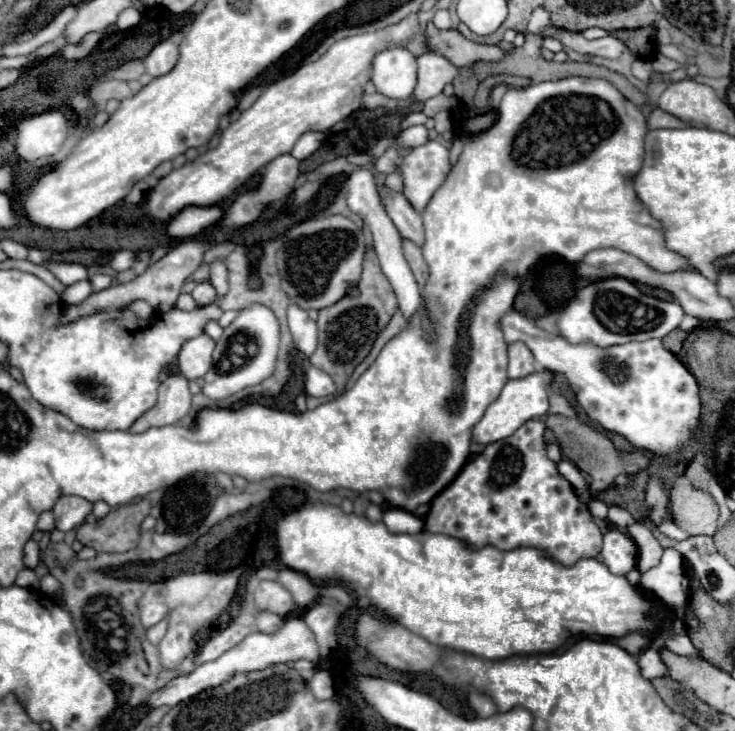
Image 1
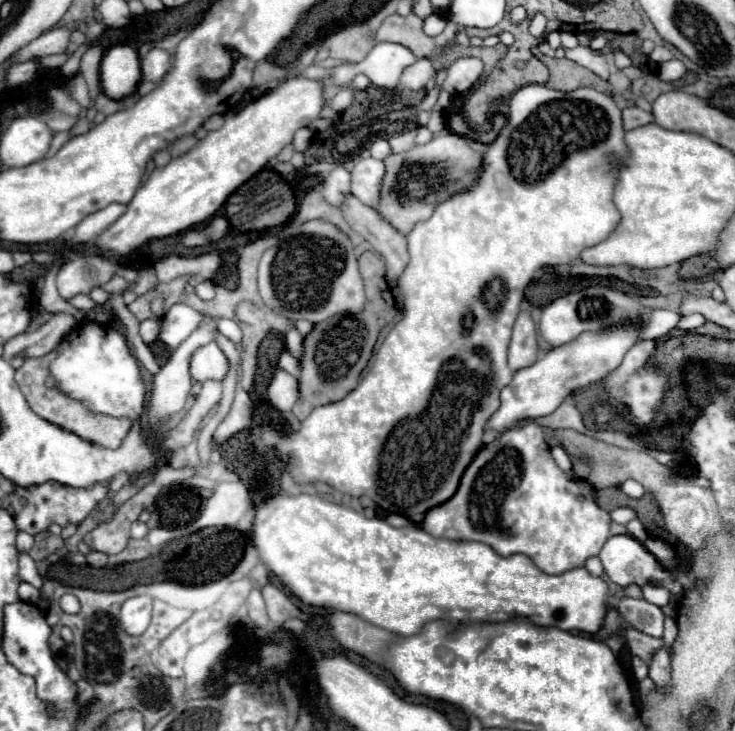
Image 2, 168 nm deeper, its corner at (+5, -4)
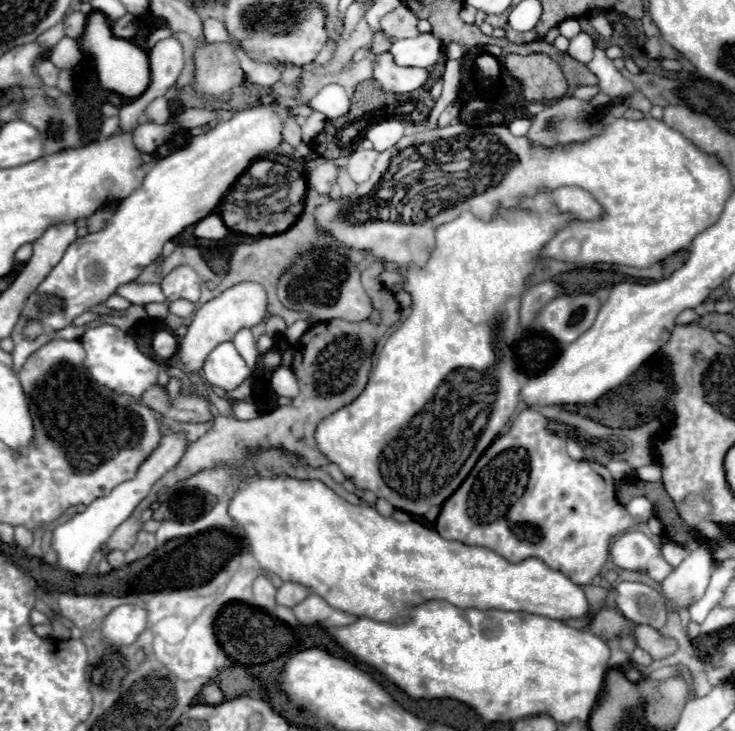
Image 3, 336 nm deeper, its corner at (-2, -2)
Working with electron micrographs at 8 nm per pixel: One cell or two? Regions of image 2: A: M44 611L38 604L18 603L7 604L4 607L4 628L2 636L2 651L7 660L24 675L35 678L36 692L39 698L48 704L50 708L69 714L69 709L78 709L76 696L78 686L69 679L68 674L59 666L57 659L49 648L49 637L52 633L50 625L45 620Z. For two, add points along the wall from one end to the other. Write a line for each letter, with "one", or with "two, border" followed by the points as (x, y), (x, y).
A: one

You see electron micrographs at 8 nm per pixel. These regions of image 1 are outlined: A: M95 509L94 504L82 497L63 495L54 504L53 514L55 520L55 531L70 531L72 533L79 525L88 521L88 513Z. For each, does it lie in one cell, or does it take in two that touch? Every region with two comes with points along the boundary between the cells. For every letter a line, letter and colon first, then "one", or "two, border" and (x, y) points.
A: one

